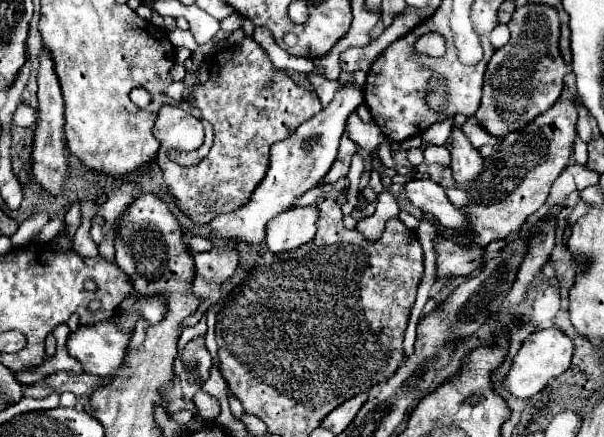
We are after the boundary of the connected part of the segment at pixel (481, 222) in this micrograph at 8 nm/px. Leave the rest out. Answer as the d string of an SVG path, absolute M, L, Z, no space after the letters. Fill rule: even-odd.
M566 85L560 99L544 115L536 117L520 133L514 131L512 135L506 135L502 139L502 143L494 149L494 155L486 163L482 175L474 183L464 187L470 197L466 213L474 227L476 239L468 243L460 233L456 233L456 239L446 239L442 235L436 237L436 273L440 279L458 275L468 277L476 267L480 267L484 247L490 241L514 237L514 233L520 231L526 219L544 205L552 183L570 163L572 147L576 141L576 121L576 91ZM462 245L470 245L470 251L460 249Z

